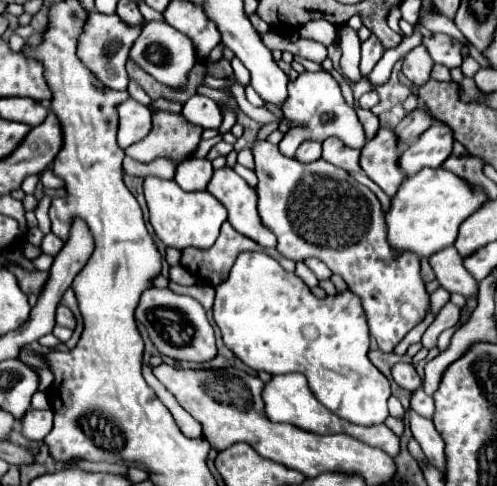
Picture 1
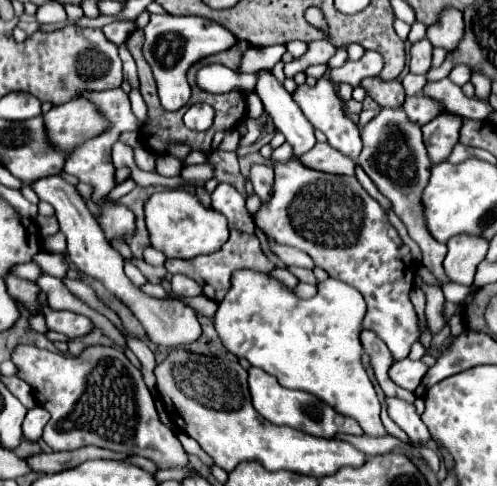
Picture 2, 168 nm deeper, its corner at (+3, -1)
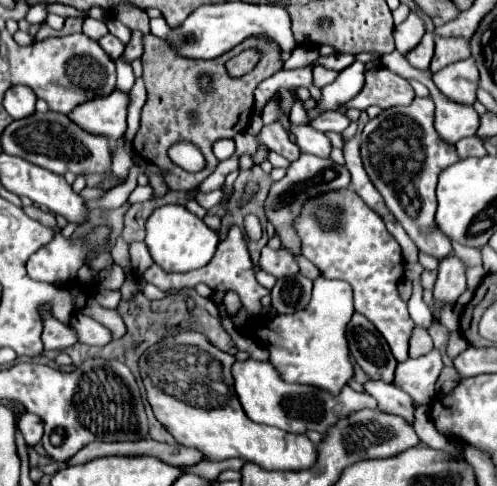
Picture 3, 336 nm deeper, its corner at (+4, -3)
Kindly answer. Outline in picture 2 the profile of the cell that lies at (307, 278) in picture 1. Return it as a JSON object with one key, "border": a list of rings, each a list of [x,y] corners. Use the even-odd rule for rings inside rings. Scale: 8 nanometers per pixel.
{"border":[[[276,268],[276,270],[272,272],[272,276],[278,278],[278,280],[282,280],[288,288],[294,288],[294,286],[300,282],[300,280],[298,280],[298,278],[288,270],[288,268]]]}

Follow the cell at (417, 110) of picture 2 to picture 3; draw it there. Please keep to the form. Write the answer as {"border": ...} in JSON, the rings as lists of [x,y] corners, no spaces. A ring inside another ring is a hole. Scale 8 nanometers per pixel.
{"border":[[[473,56],[443,68],[443,72],[433,74],[431,80],[449,100],[459,104],[473,104],[477,100],[475,92],[479,88],[479,72]]]}

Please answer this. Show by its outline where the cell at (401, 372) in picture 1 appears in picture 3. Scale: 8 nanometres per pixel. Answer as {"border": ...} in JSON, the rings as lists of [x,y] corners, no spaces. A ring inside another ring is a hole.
{"border":[[[433,350],[425,356],[409,358],[397,364],[393,384],[405,390],[415,402],[429,404],[435,396],[435,382],[441,374],[441,368],[443,368],[441,354]]]}

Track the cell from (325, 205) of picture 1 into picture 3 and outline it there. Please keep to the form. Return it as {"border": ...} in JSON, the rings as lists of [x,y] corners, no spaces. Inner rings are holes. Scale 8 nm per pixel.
{"border":[[[343,188],[337,192],[317,196],[315,200],[309,200],[303,206],[299,220],[295,222],[295,230],[299,232],[299,238],[303,240],[303,256],[321,270],[321,276],[339,278],[339,280],[349,282],[353,288],[353,296],[355,296],[355,310],[361,312],[363,316],[367,316],[375,324],[375,328],[387,340],[397,362],[407,360],[409,358],[409,354],[407,354],[409,338],[411,338],[411,330],[415,324],[407,312],[407,304],[401,300],[401,296],[397,292],[397,284],[403,278],[401,248],[395,242],[395,238],[387,232],[383,220],[351,188]]]}

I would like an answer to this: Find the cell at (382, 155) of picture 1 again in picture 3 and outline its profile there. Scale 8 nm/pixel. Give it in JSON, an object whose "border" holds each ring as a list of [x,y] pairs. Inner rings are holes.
{"border":[[[415,98],[409,106],[393,106],[383,110],[377,118],[371,118],[361,134],[361,158],[373,186],[385,200],[385,206],[405,228],[415,246],[435,256],[445,258],[451,252],[449,238],[435,224],[435,186],[437,176],[447,166],[457,164],[461,158],[453,144],[441,140],[433,128],[435,104],[431,98]]]}

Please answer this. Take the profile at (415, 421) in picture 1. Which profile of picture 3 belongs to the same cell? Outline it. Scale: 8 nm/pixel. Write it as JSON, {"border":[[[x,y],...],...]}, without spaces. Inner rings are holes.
{"border":[[[369,380],[363,384],[363,388],[379,400],[379,408],[387,412],[395,412],[403,416],[405,420],[413,422],[413,400],[403,390],[399,390],[395,384],[387,384],[383,380]]]}

